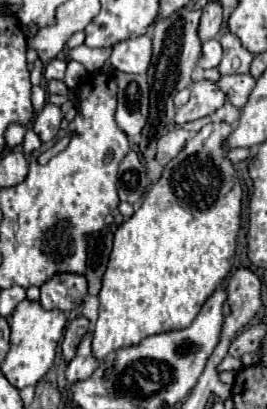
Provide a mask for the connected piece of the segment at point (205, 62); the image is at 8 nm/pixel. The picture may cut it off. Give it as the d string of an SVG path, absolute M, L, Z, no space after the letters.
M219 40L203 42L203 56L199 58L199 66L201 66L203 70L207 70L207 68L217 68L219 62L221 62L221 56L223 56L223 50L221 50Z

